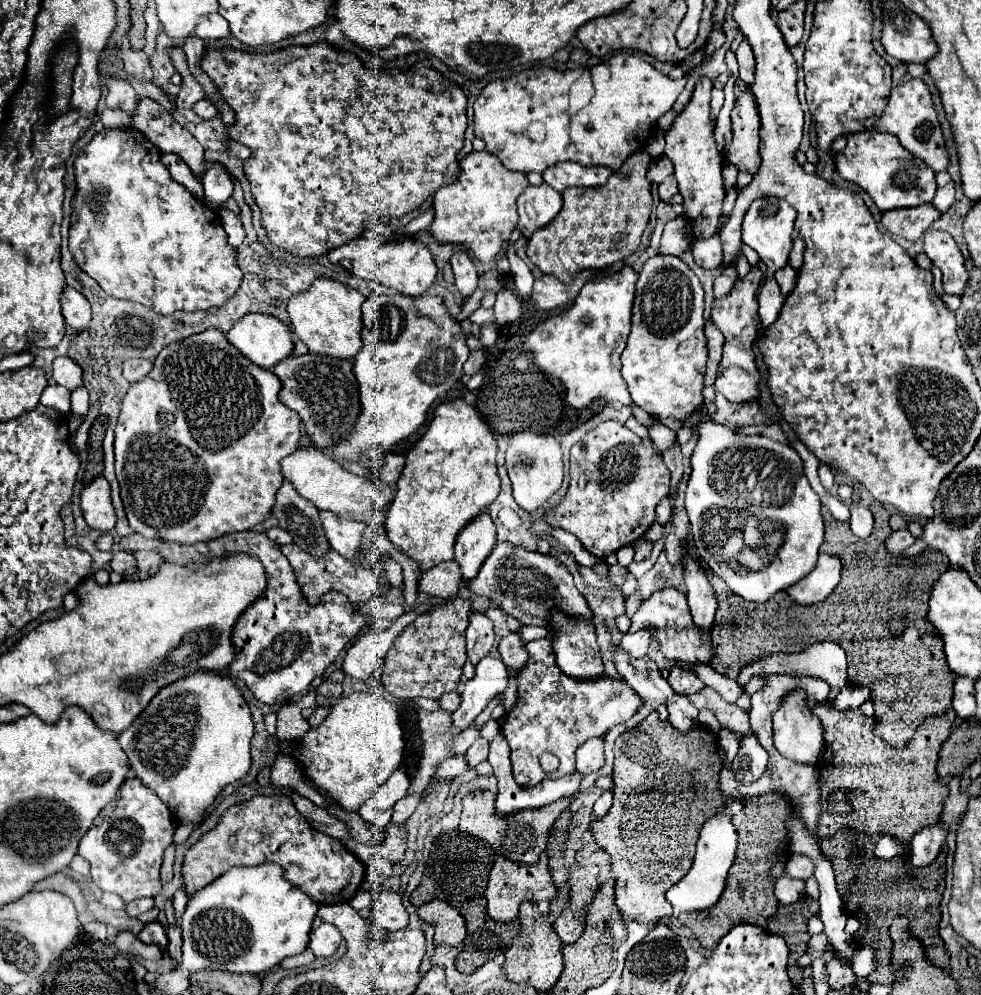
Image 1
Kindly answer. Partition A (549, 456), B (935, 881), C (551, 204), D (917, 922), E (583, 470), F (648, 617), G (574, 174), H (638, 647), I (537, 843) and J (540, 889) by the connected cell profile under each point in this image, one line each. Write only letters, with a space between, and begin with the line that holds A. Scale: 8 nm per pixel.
A
B D
C
E
F
G
H
I
J

